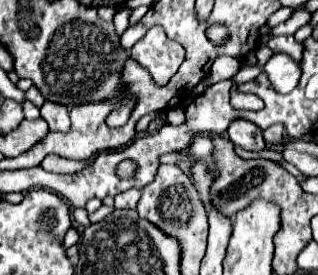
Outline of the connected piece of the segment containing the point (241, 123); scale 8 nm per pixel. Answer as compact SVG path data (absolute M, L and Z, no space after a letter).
M235 119L229 125L227 135L233 141L233 145L243 147L245 151L261 151L261 149L265 149L263 129L259 129L255 123L251 123L247 119Z

